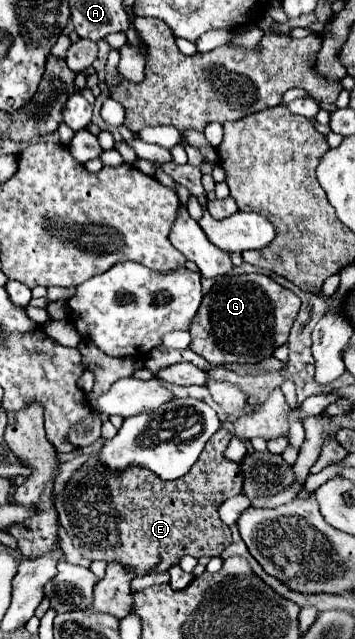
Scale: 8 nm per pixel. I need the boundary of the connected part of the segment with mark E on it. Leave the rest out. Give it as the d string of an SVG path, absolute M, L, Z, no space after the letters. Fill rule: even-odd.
M219 429L211 437L211 441L207 441L199 461L191 467L191 473L187 473L187 477L179 481L167 483L159 481L159 477L155 477L149 469L135 467L123 473L111 473L95 457L73 475L73 479L65 485L65 491L57 497L55 507L59 513L59 523L65 527L65 531L73 539L75 549L83 557L87 557L89 561L117 561L123 563L127 569L135 571L137 575L167 571L171 565L179 563L181 555L193 555L197 559L203 555L221 555L221 551L231 543L231 529L219 519L217 509L225 499L233 495L231 491L241 491L243 485L239 465L223 457L229 439L229 433Z

